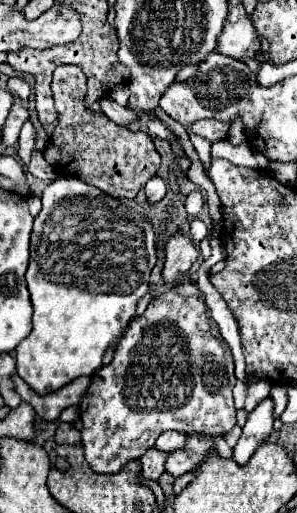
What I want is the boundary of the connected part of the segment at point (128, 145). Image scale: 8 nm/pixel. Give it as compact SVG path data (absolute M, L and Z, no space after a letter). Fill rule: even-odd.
M65 64L55 68L51 90L59 120L43 150L43 158L67 178L79 178L113 198L133 200L145 182L159 170L159 154L149 134L117 126L101 112L85 108L87 78L77 66Z

